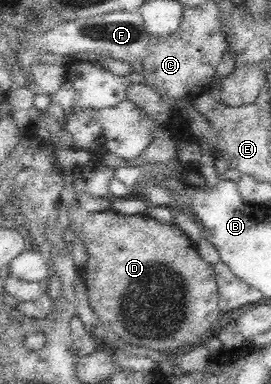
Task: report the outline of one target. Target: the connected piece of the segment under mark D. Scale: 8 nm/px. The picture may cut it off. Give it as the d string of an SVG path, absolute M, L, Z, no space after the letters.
M75 205L69 211L69 214L71 214L71 222L73 222L73 234L77 235L83 241L87 249L87 254L89 254L89 260L81 271L82 279L88 291L88 302L98 317L97 321L101 321L105 328L108 328L117 336L117 339L121 338L125 343L132 344L133 346L145 346L155 349L155 351L159 351L161 354L167 356L186 352L195 346L207 345L209 339L206 334L214 327L221 313L218 308L219 292L217 282L215 281L215 273L211 265L199 256L195 244L189 240L189 237L173 221L170 223L161 223L157 219L153 219L153 217L146 216L145 214L120 215L112 209L90 213L82 209L79 205Z

